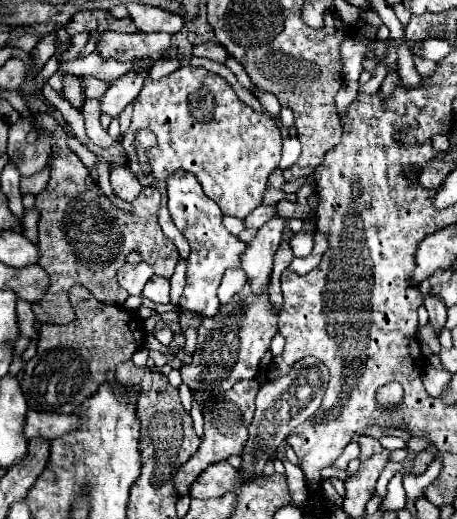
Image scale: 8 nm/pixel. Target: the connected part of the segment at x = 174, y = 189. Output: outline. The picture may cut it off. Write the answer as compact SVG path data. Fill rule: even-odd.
M177 171L167 179L167 193L169 193L169 211L177 229L185 235L191 245L191 255L187 259L187 285L179 305L189 311L197 311L205 317L213 317L219 309L217 289L221 285L221 277L225 269L239 267L239 257L245 251L245 243L239 241L223 227L223 213L219 205L215 205L201 189L195 175L187 171Z

